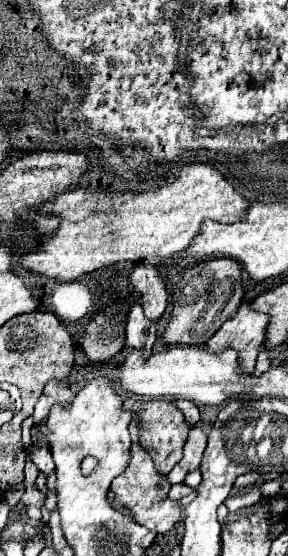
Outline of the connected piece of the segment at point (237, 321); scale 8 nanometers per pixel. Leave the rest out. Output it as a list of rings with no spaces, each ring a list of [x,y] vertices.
[[[243,302],[237,312],[209,338],[209,350],[223,350],[225,346],[233,346],[239,350],[241,370],[251,374],[255,368],[255,360],[259,348],[265,344],[267,326],[271,318],[265,312],[253,310],[251,302]]]

